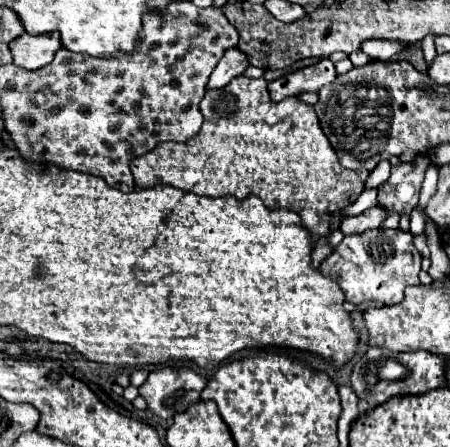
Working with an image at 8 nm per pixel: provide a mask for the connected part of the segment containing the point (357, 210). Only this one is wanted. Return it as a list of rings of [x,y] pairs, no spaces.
[[[367,188],[359,198],[357,198],[357,202],[353,204],[353,206],[349,206],[349,208],[345,208],[345,210],[341,210],[341,212],[335,212],[333,216],[331,216],[331,220],[335,220],[335,218],[341,218],[341,216],[355,216],[355,214],[361,214],[361,212],[365,212],[367,208],[371,208],[371,206],[375,206],[377,204],[377,188]]]

